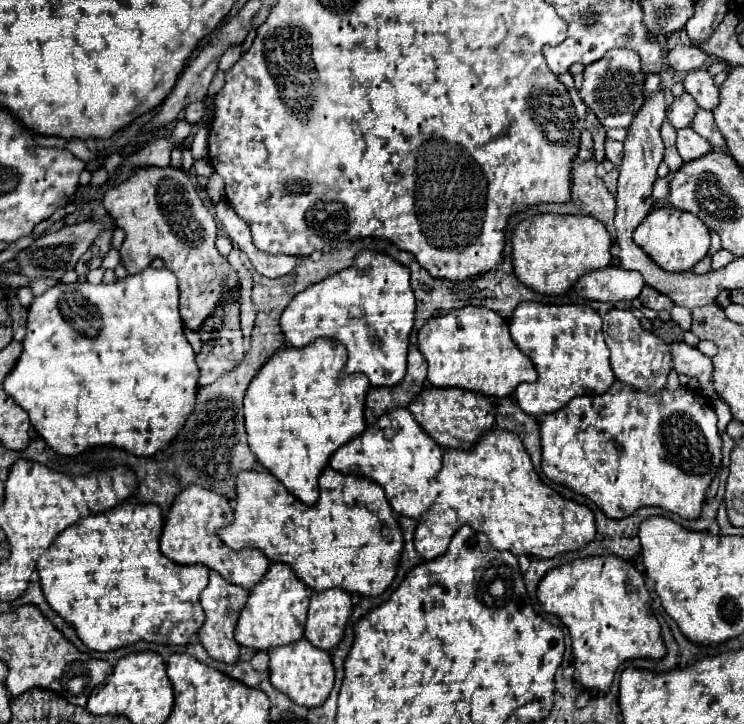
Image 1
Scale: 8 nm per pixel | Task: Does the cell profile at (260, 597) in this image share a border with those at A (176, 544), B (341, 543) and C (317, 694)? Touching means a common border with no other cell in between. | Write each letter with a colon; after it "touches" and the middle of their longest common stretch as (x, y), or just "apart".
A: touches (262, 577)
B: touches (294, 572)
C: touches (285, 643)

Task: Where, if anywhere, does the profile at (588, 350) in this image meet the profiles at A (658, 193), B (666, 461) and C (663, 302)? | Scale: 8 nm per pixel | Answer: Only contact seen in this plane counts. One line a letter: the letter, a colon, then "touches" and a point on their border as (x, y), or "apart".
A: apart
B: touches (575, 398)
C: apart

